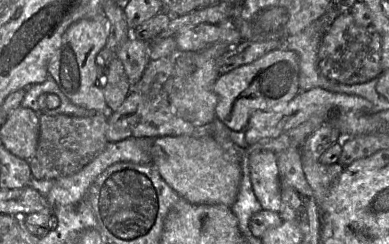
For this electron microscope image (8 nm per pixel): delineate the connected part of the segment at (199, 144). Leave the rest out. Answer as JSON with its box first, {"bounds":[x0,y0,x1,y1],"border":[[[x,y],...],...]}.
{"bounds":[151,136,242,207],"border":[[[165,136],[153,140],[151,163],[164,181],[182,198],[192,204],[222,204],[232,207],[242,172],[238,155],[224,150],[212,136]]]}

